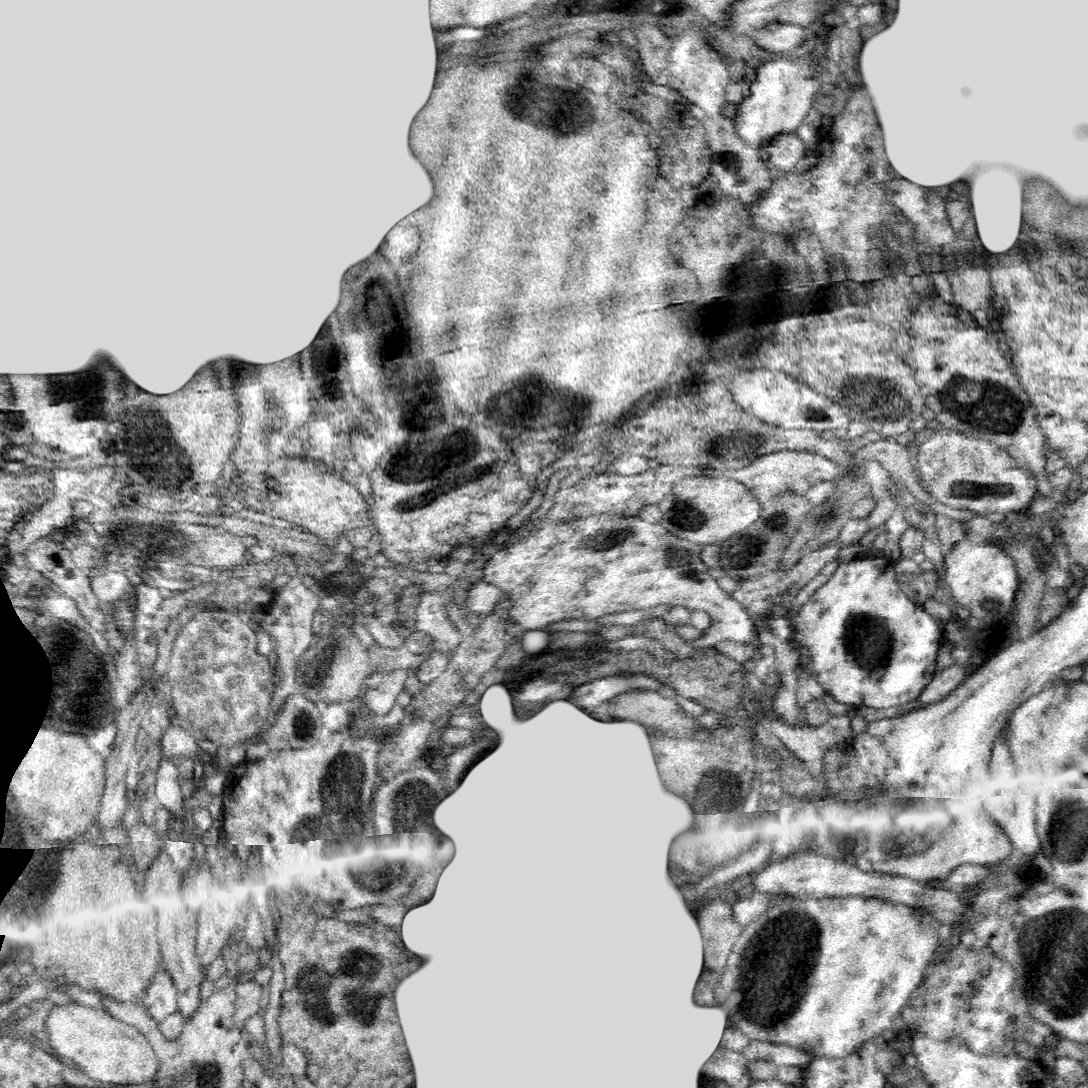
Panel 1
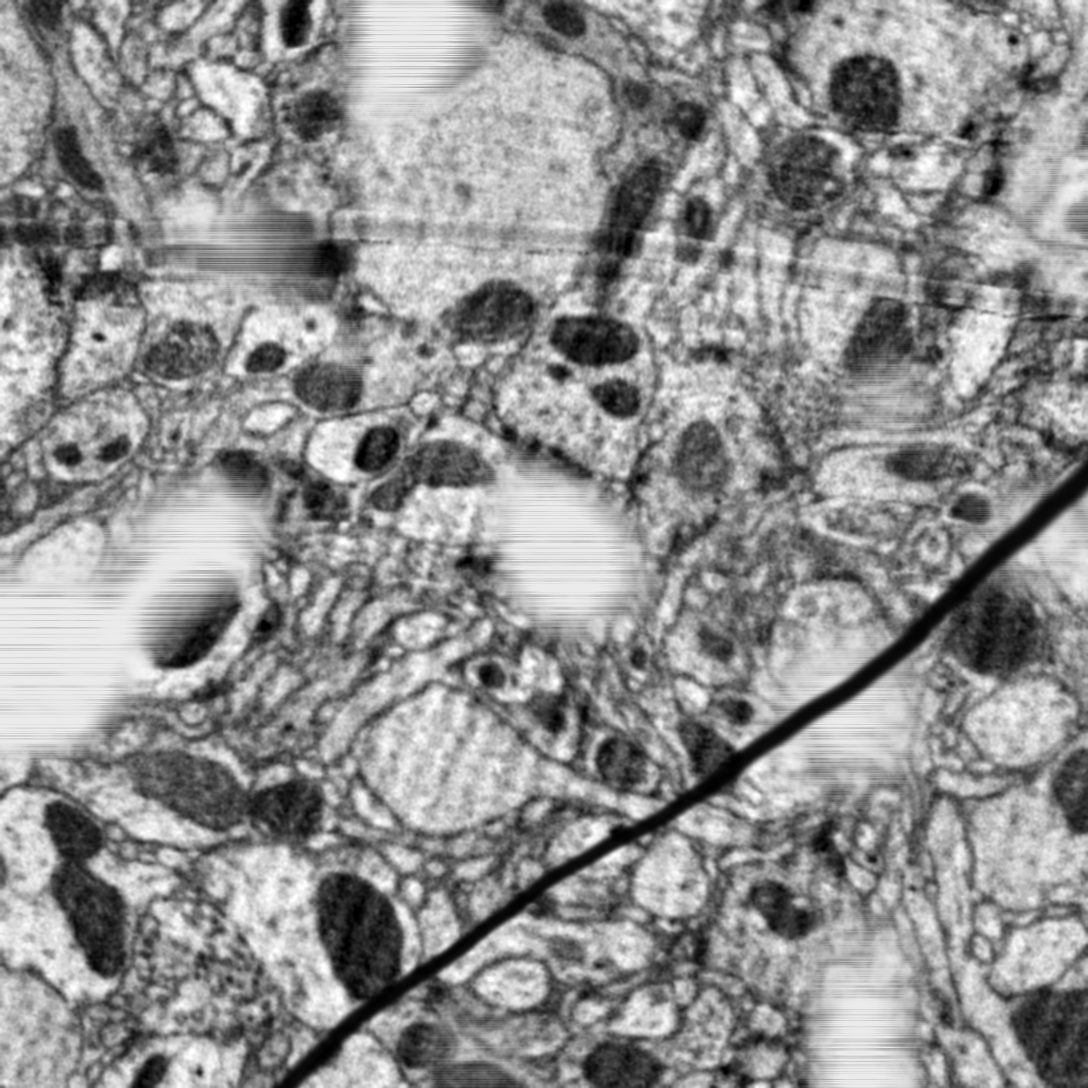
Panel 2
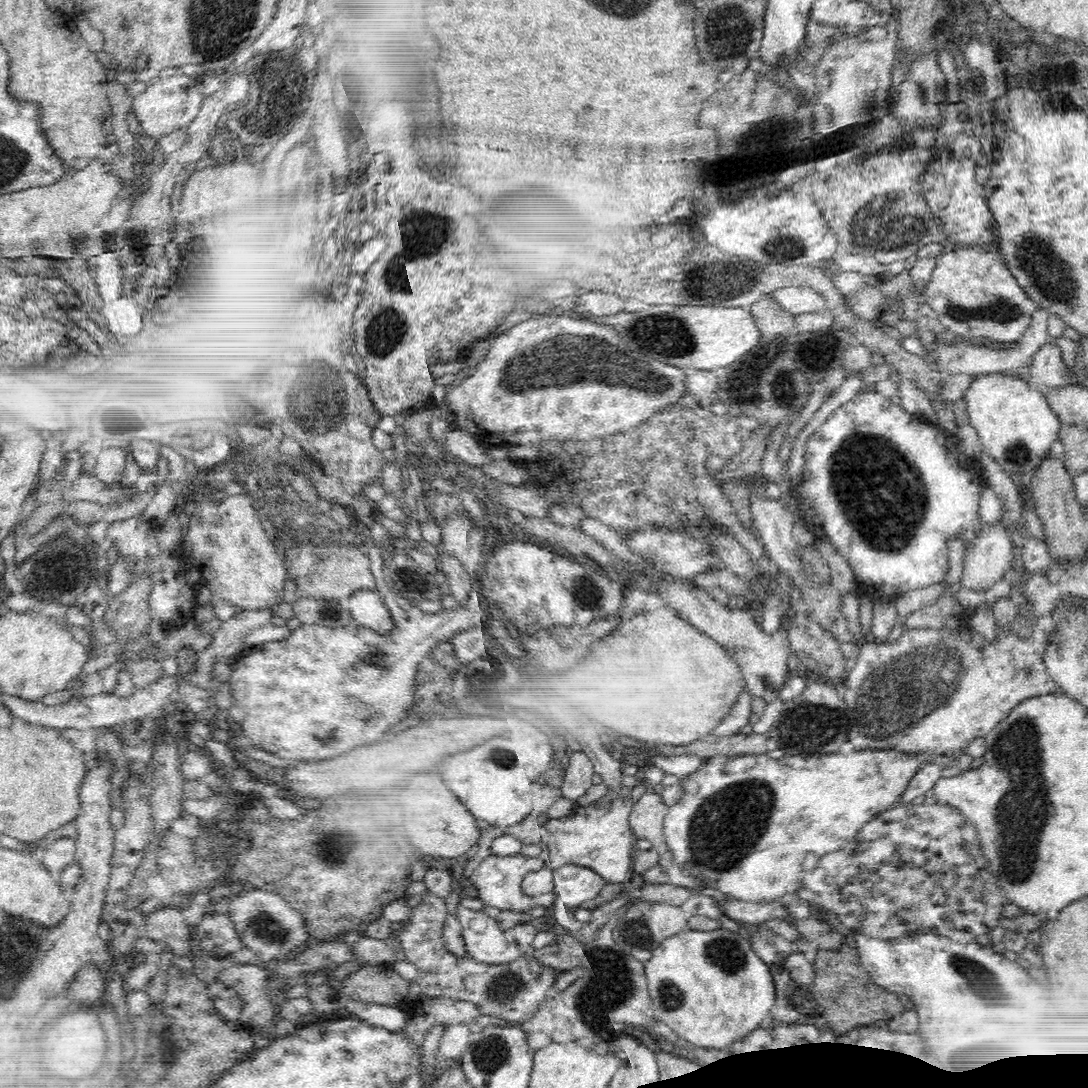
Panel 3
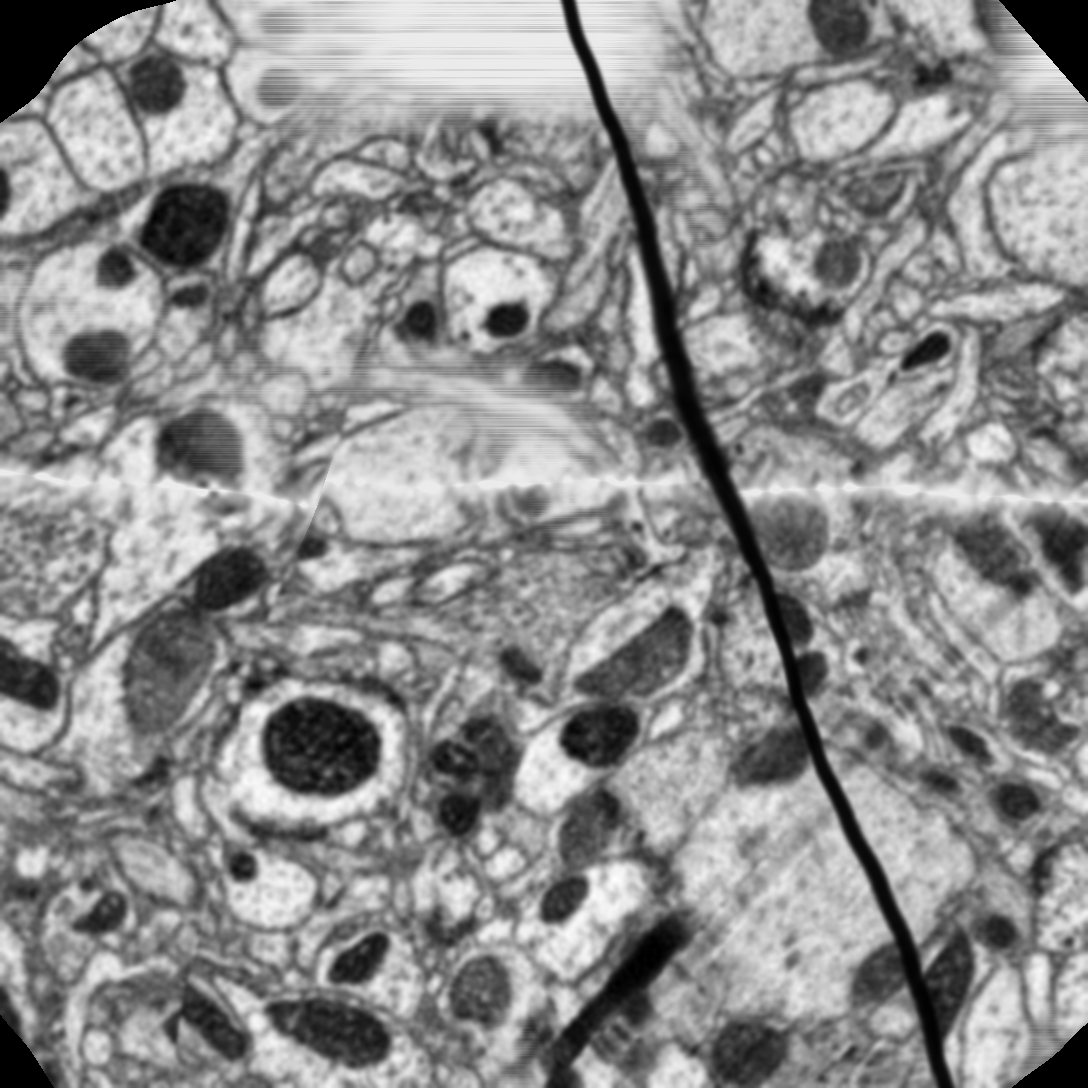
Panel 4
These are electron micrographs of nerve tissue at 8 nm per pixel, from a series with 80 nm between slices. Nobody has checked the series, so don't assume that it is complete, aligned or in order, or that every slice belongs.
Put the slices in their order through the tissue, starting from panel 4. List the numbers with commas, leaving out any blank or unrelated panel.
4, 3, 2, 1

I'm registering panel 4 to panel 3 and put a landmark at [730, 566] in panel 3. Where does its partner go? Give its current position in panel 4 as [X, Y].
[413, 598]

